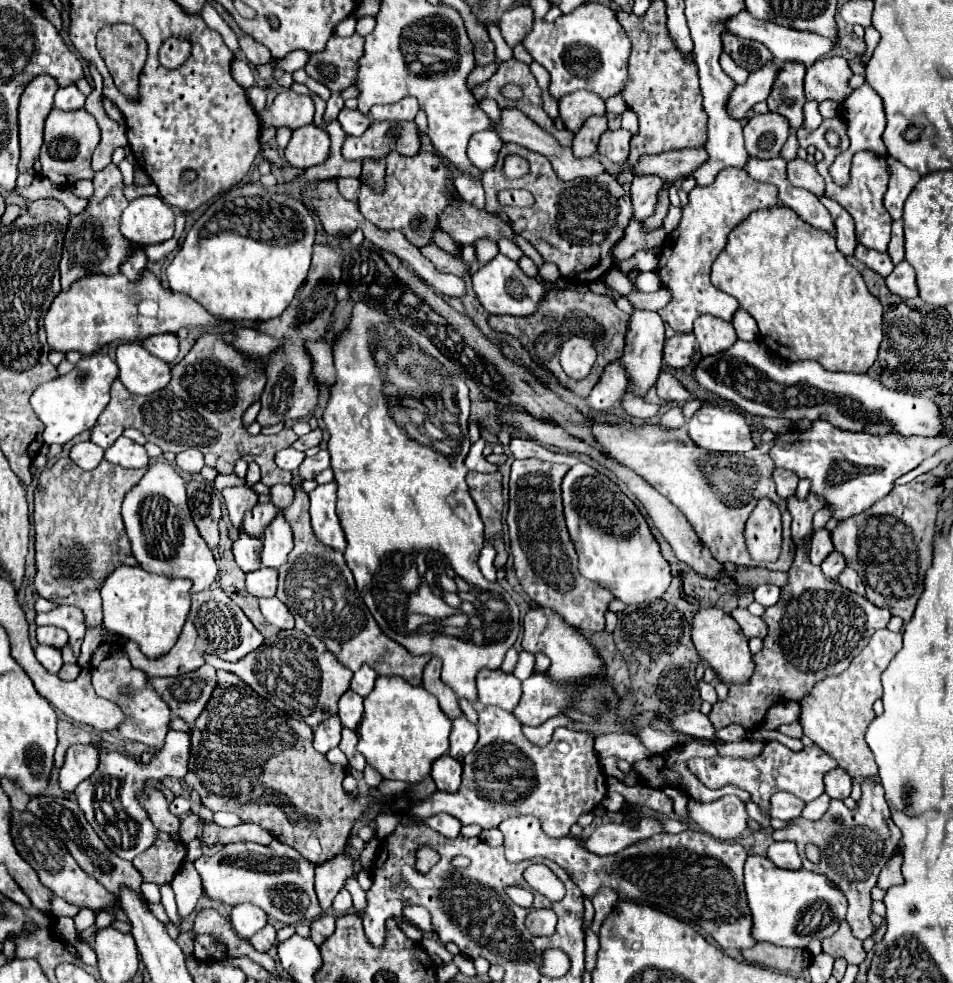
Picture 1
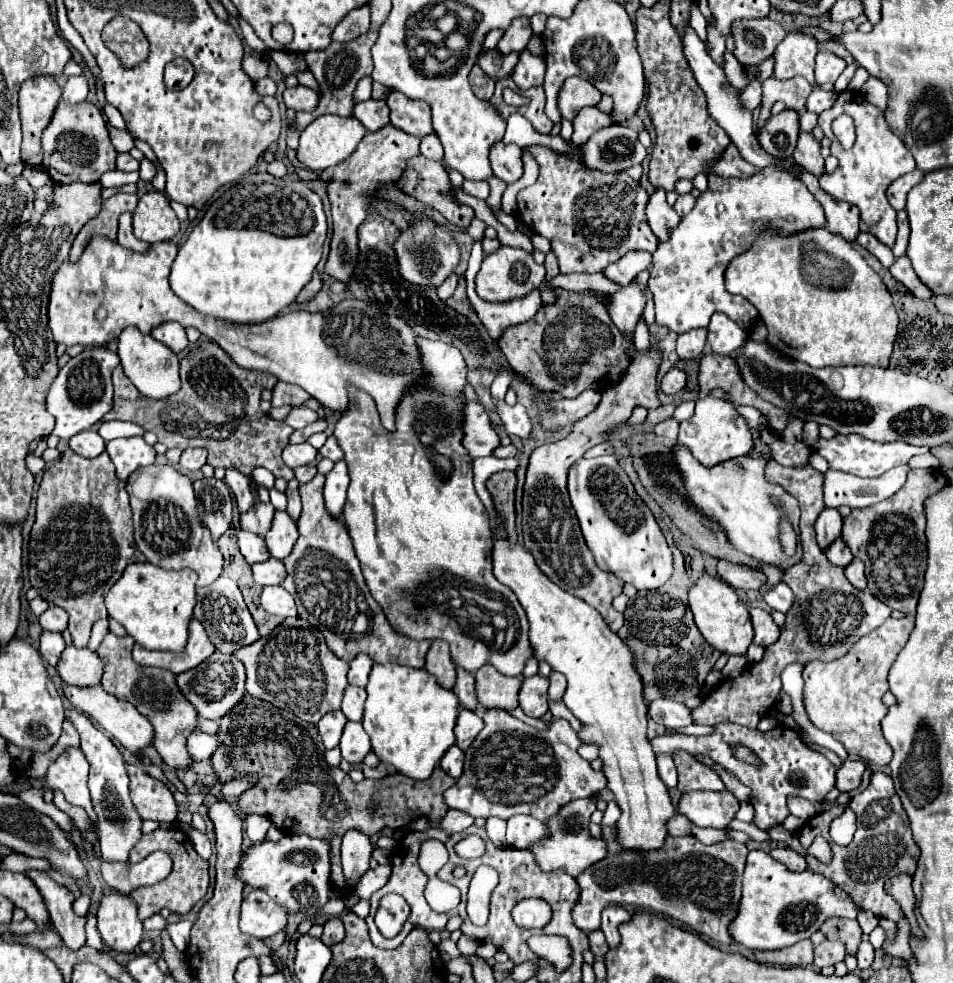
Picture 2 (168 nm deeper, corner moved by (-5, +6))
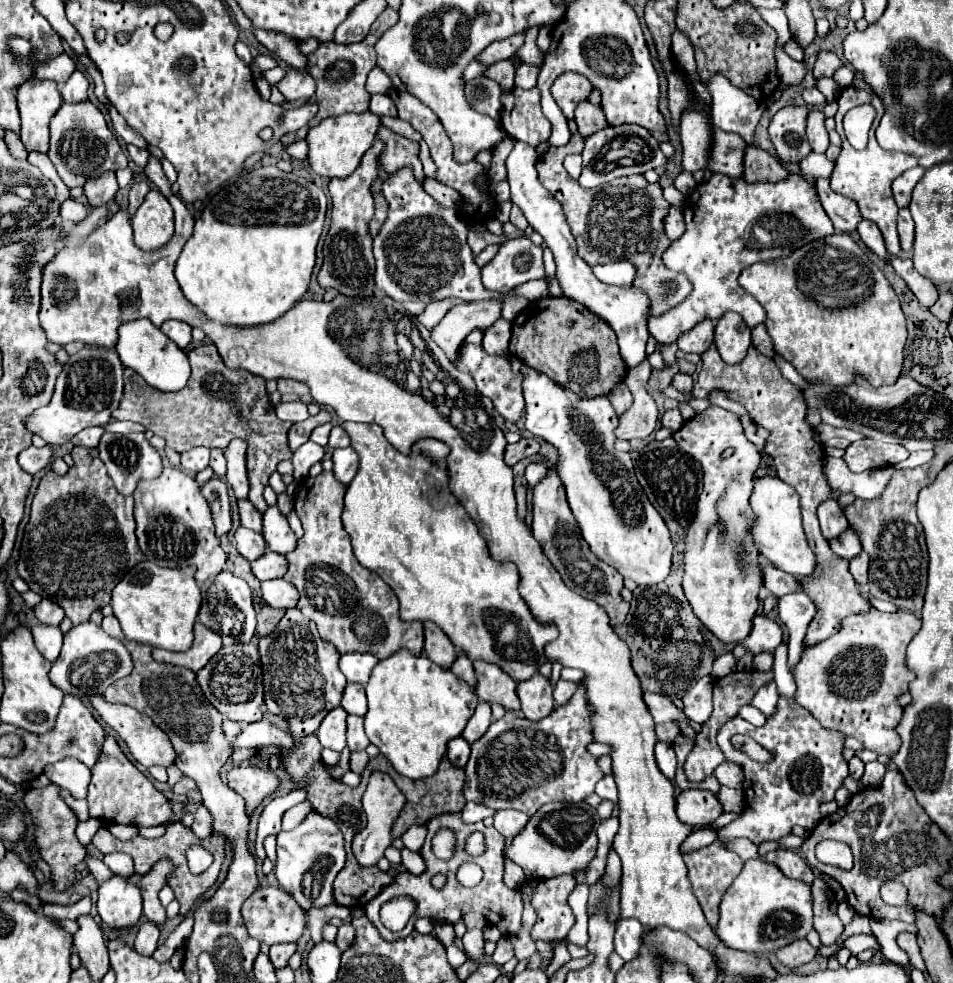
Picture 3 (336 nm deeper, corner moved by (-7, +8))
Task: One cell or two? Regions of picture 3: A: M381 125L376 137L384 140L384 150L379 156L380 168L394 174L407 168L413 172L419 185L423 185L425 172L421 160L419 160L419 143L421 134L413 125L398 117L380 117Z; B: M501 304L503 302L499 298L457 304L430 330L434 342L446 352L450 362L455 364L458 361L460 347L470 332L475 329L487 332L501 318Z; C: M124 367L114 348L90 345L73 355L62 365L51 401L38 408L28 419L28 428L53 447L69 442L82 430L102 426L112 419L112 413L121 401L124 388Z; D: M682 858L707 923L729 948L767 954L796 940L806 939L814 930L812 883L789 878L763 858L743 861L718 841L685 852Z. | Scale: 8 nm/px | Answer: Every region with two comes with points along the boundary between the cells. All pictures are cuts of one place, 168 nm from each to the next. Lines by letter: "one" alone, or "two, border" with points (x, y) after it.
A: two, border (382, 126), (400, 135), (417, 142)
B: one
C: one
D: two, border (744, 861), (740, 872), (720, 899), (718, 904), (718, 921), (715, 928)

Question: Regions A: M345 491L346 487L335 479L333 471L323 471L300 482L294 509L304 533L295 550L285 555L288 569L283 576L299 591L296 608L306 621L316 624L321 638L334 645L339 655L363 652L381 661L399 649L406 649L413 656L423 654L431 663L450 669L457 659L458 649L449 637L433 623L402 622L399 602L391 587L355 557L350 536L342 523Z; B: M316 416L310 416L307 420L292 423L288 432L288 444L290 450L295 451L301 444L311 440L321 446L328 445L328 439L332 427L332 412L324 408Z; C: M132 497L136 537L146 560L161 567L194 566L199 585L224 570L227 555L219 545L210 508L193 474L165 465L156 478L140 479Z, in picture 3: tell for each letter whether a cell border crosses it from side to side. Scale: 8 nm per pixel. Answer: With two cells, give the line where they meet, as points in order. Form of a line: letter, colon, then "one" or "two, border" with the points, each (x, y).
A: two, border (424, 623), (423, 638), (423, 653)
B: two, border (331, 423), (325, 422), (318, 425), (310, 433), (310, 439)
C: one

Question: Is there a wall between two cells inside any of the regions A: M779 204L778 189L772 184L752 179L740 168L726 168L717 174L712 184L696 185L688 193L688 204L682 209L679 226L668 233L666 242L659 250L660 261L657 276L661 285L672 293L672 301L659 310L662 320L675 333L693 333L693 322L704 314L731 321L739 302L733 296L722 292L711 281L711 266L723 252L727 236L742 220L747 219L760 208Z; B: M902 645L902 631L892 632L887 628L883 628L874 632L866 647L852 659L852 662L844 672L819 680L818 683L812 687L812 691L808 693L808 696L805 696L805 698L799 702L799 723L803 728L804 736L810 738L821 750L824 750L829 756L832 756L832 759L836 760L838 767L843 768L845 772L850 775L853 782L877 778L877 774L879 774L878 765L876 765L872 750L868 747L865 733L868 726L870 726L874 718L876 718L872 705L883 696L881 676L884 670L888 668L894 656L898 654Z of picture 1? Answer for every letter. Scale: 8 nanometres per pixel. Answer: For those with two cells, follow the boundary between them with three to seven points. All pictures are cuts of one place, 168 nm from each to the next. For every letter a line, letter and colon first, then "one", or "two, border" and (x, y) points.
A: one
B: one

